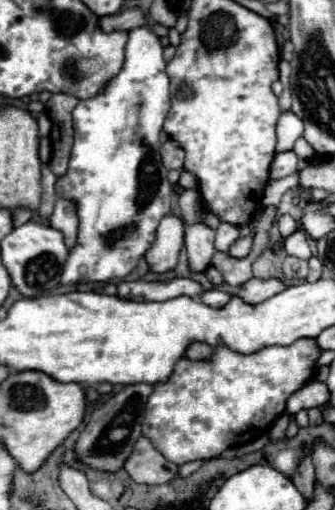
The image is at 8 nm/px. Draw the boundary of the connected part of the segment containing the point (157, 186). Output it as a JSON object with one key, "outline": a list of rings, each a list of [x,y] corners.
{"outline":[[[147,23],[129,33],[125,65],[103,93],[79,101],[73,109],[75,143],[67,173],[55,181],[57,195],[75,203],[79,219],[77,247],[69,253],[61,273],[63,285],[123,279],[155,241],[159,221],[171,213],[173,185],[167,181],[159,153],[155,153],[169,107],[163,47]]]}

